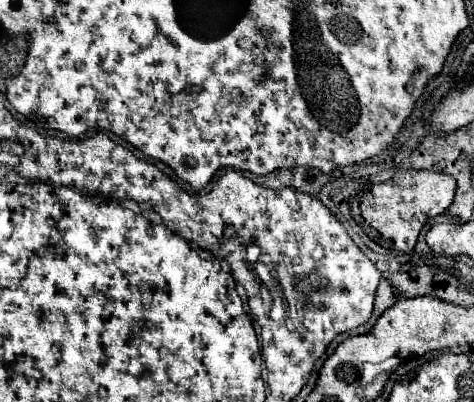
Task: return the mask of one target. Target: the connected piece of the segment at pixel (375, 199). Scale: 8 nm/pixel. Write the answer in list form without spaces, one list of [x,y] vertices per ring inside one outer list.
[[[402,169],[394,173],[392,179],[384,183],[374,183],[366,193],[360,195],[360,215],[364,221],[374,227],[382,237],[394,241],[394,249],[410,253],[416,245],[420,229],[432,219],[442,215],[456,191],[456,181],[450,175],[438,171],[416,171]]]

